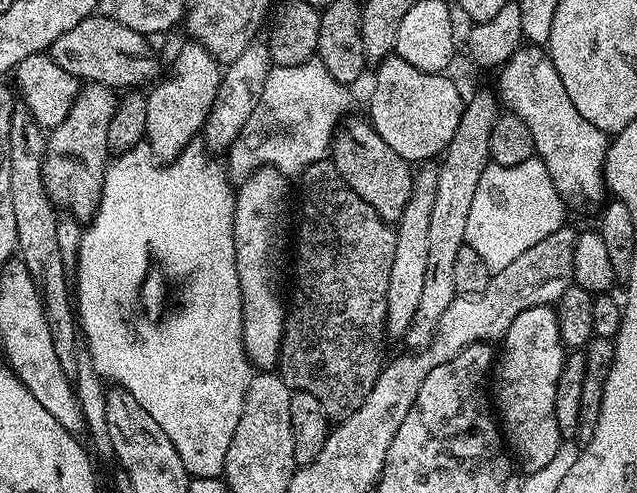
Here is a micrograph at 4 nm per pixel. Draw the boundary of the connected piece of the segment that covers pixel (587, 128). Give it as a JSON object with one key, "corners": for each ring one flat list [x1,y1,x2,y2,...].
{"corners":[[526,44,501,66,496,77,500,104,527,123,535,139,536,156,547,167,551,183,555,183,555,191,559,191,561,200,572,208,574,205,577,209,596,210,607,197,605,156,609,150,610,134,579,115,563,87,559,71,552,65,552,59,544,48]]}

